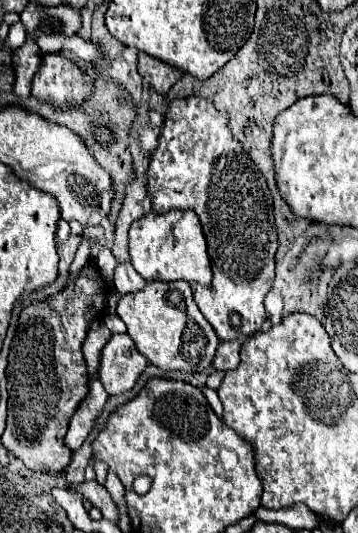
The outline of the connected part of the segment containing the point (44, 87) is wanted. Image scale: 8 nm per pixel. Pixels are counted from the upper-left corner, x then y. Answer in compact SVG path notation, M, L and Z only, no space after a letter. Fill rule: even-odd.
M60 52L40 54L40 66L32 78L32 96L40 102L50 104L56 112L66 112L70 108L80 108L94 92L94 76L82 70L76 62L68 60Z

